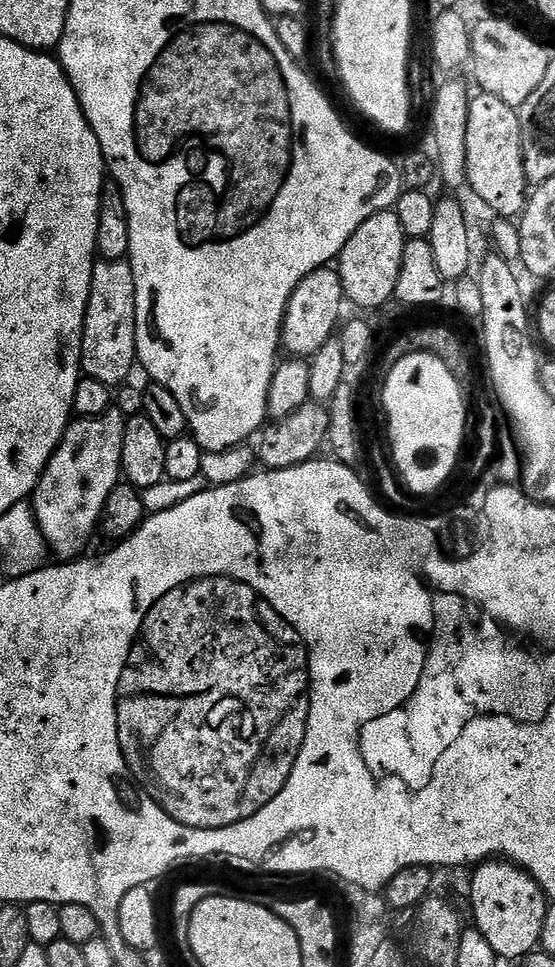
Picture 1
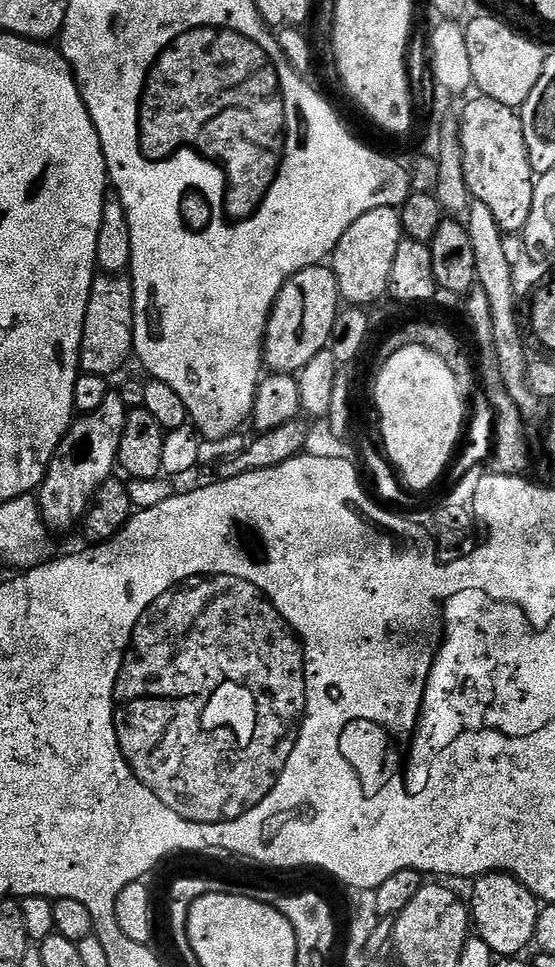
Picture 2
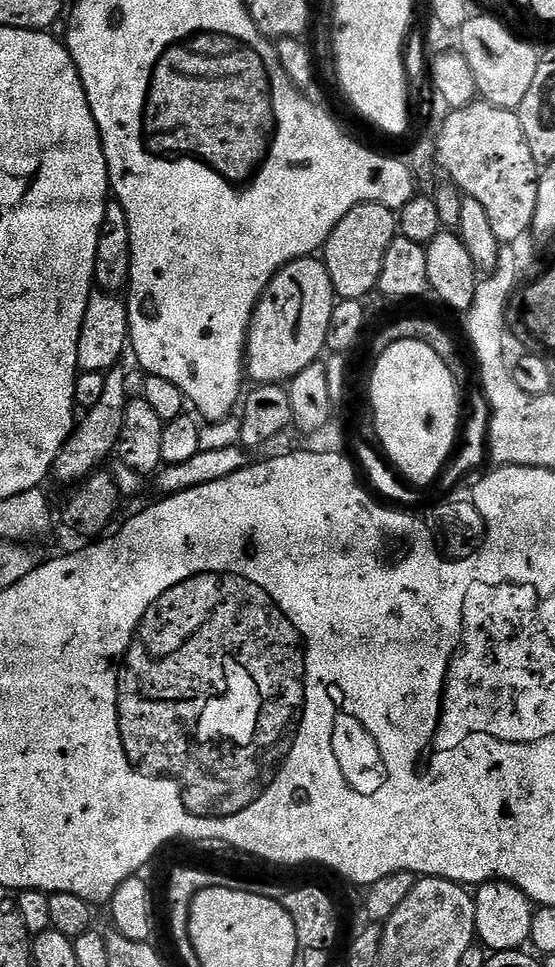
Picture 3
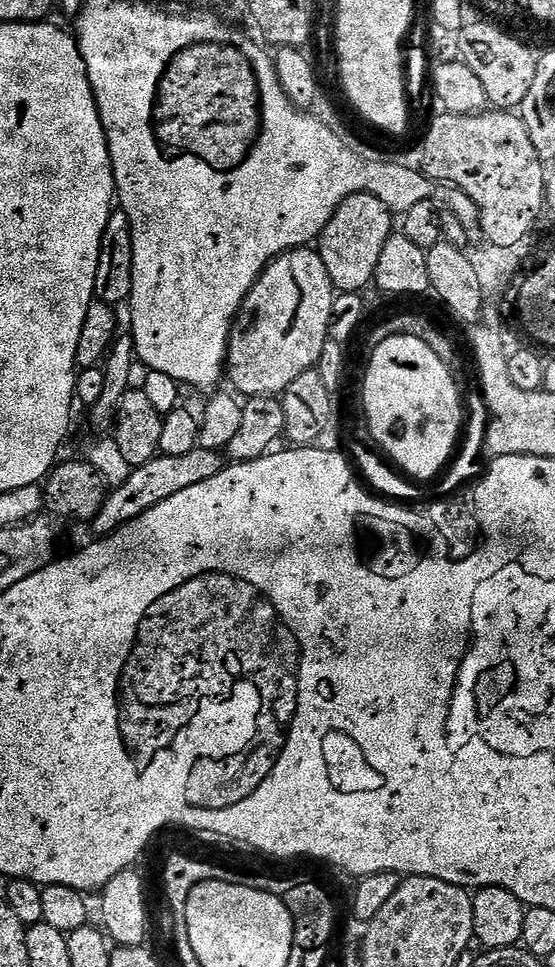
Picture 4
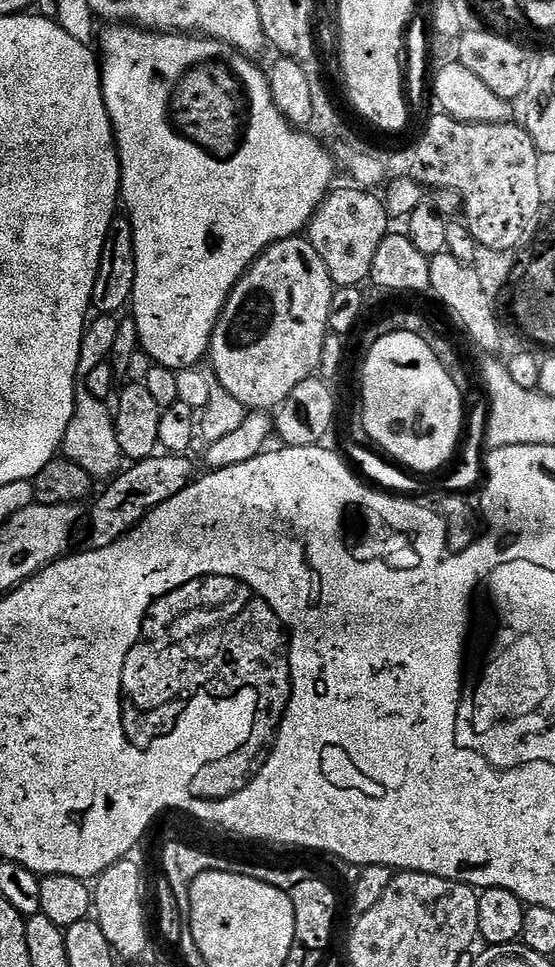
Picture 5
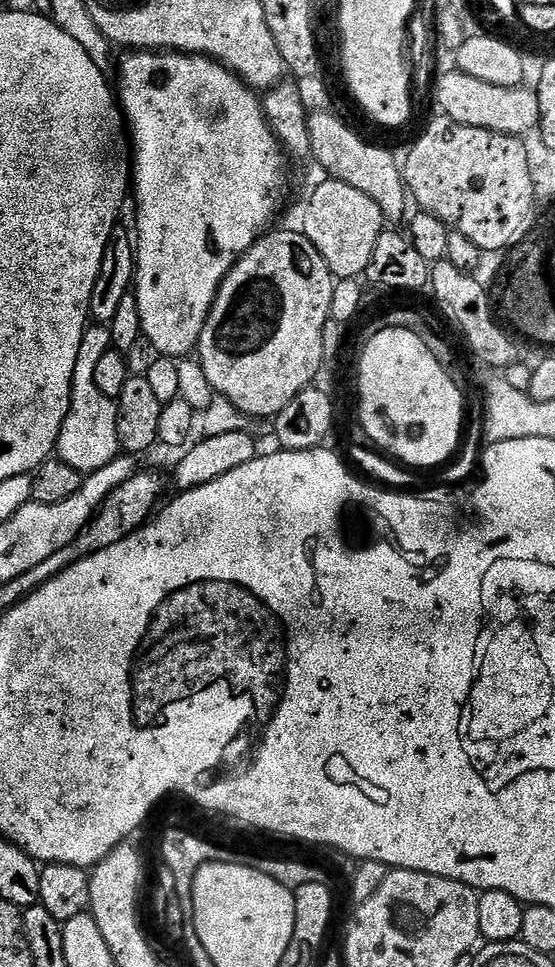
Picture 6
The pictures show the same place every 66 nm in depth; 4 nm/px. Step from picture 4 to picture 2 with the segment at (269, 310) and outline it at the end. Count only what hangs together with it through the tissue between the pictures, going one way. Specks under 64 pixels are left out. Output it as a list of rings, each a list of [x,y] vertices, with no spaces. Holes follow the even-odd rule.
[[[328,266],[307,268],[294,274],[282,286],[264,331],[264,364],[273,373],[298,374],[314,358],[325,351],[332,339],[336,316],[342,311],[342,301],[336,275]]]

